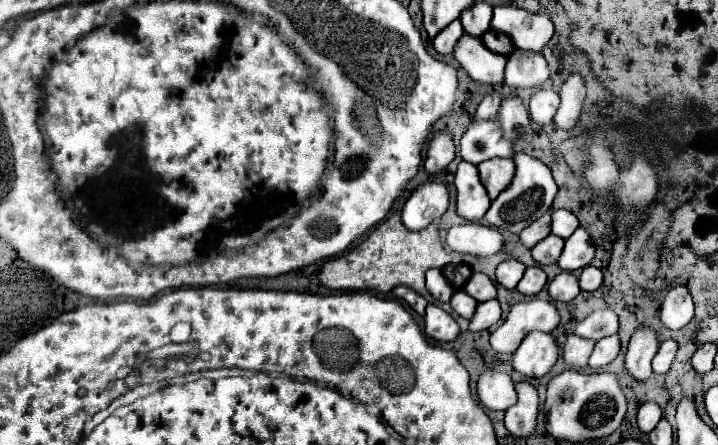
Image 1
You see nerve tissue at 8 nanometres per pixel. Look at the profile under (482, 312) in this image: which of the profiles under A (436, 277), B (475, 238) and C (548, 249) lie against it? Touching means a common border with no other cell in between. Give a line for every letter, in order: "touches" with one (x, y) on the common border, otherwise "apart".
A: apart
B: apart
C: apart

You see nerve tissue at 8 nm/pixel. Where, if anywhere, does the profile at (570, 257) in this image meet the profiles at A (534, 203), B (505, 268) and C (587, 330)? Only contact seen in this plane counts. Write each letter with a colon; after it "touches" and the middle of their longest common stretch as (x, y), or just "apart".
A: apart
B: apart
C: apart

